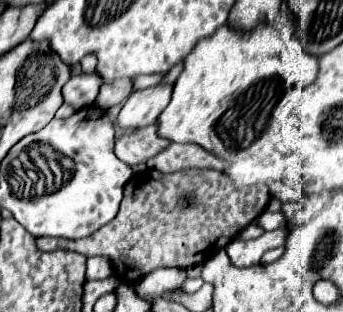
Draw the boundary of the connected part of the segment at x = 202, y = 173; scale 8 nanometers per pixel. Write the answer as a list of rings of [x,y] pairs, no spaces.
[[[147,169],[143,173],[137,173],[129,179],[123,201],[119,207],[119,213],[115,219],[107,225],[103,225],[95,235],[89,235],[87,239],[51,239],[51,237],[37,237],[37,247],[41,251],[57,251],[57,249],[69,249],[77,251],[85,257],[91,255],[103,255],[113,261],[115,273],[125,283],[137,281],[137,267],[143,275],[157,267],[191,267],[199,265],[209,259],[215,251],[229,245],[249,223],[253,223],[267,207],[269,203],[269,191],[265,189],[265,199],[257,197],[255,203],[249,203],[249,197],[237,189],[233,189],[219,171],[205,171],[205,169],[185,169],[177,173],[161,173],[155,169]]]

